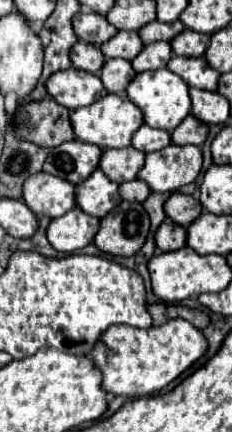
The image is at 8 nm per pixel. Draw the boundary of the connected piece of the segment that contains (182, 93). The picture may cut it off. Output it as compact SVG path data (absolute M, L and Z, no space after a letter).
M168 68L136 74L136 78L128 84L126 92L128 92L130 100L144 112L144 122L152 128L162 128L162 130L172 132L190 114L192 102L190 102L188 86L178 74L170 72Z

